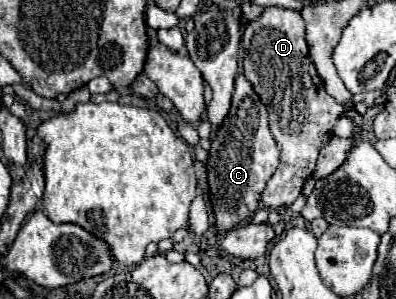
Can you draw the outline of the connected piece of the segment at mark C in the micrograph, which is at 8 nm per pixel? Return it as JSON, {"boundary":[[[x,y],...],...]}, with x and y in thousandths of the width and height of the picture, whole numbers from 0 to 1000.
{"boundary":[[[604,244],[593,264],[583,371],[563,411],[563,431],[533,452],[533,505],[523,545],[533,686],[553,773],[578,773],[598,746],[634,732],[659,672],[659,639],[669,632],[674,599],[694,579],[699,552],[705,498],[679,445],[674,365],[634,298],[634,278],[614,258],[614,244]]]}

